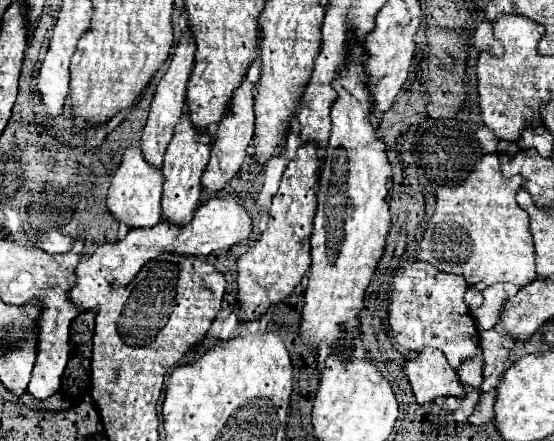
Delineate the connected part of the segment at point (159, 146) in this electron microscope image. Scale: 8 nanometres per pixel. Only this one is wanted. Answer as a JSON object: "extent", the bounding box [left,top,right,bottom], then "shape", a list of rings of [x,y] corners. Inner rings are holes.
{"extent":[140,29,196,169],"shape":[[[186,29],[182,39],[180,39],[180,45],[174,51],[170,67],[168,67],[166,75],[160,79],[156,95],[152,99],[150,115],[148,115],[148,121],[146,121],[146,127],[142,131],[142,139],[140,139],[140,149],[144,151],[148,165],[152,165],[156,169],[162,167],[164,151],[166,151],[172,135],[174,135],[174,127],[180,121],[180,115],[186,111],[186,83],[188,83],[188,77],[190,77],[192,67],[194,67],[194,49],[196,47],[194,47],[194,41],[192,41],[192,33]]]}

